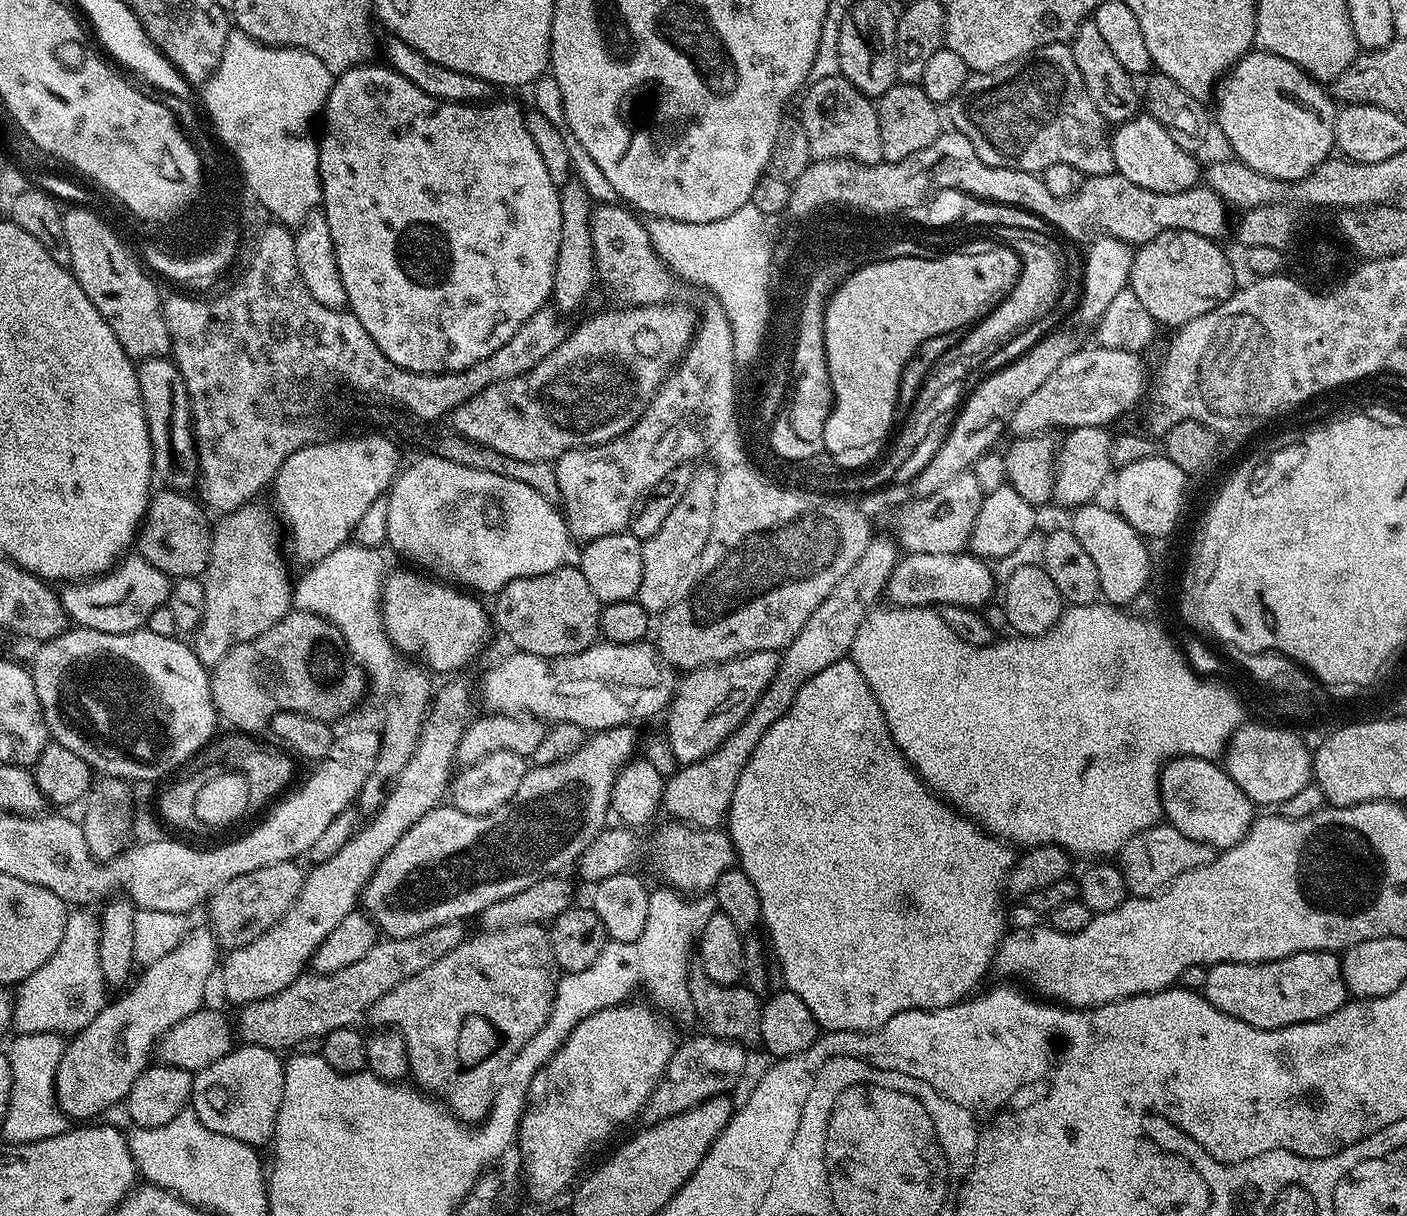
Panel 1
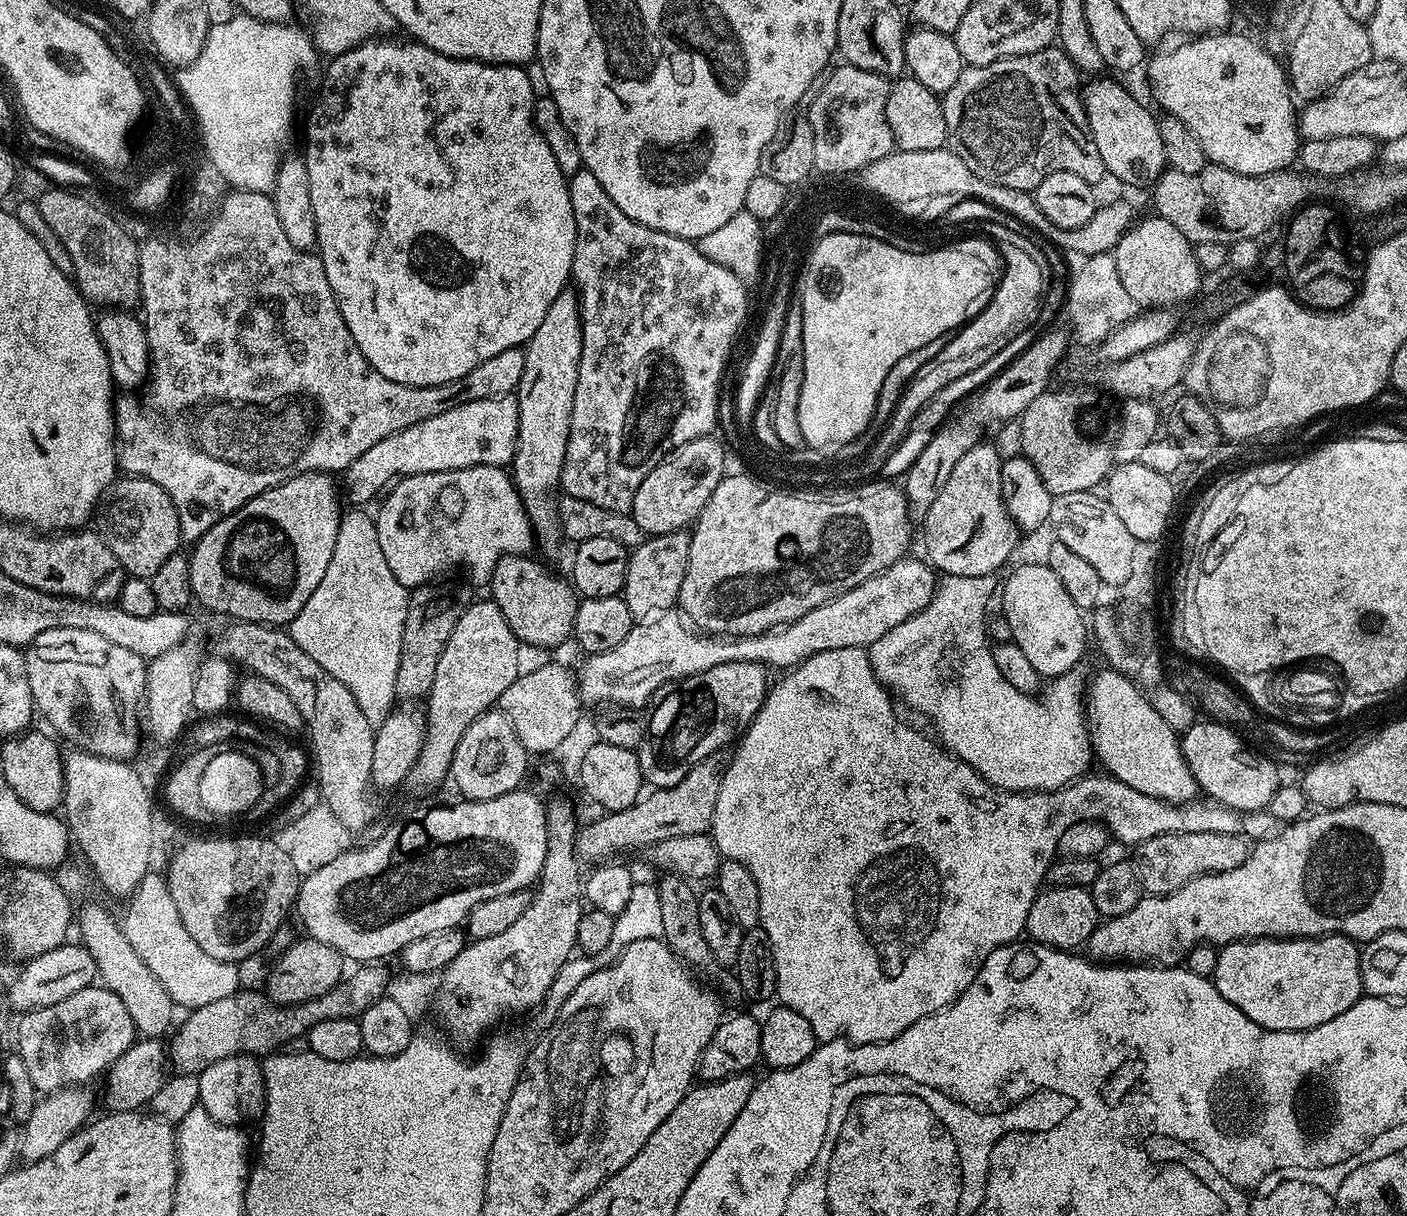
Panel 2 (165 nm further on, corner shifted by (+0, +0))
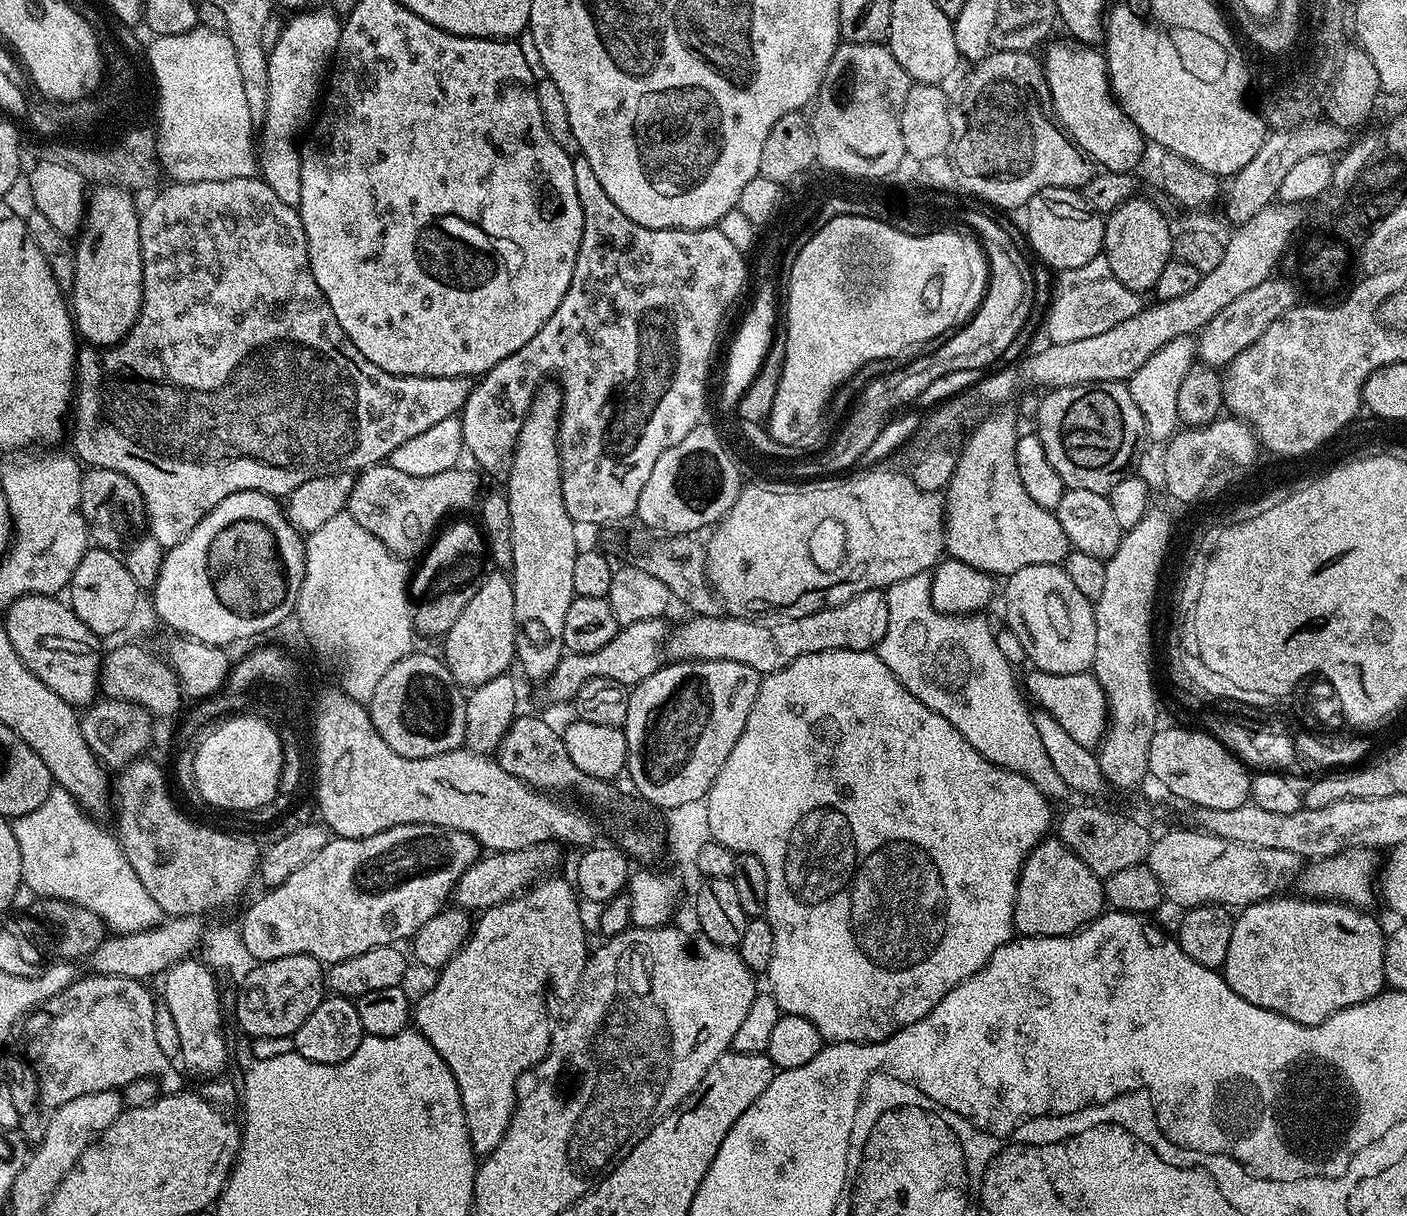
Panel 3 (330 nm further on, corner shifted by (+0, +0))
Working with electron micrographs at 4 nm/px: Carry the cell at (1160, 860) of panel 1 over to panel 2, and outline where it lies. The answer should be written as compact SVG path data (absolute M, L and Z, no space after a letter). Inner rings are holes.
M1162 834L1135 845L1134 863L1140 875L1140 887L1153 896L1168 896L1199 876L1211 872L1229 872L1246 862L1250 844L1234 834Z

